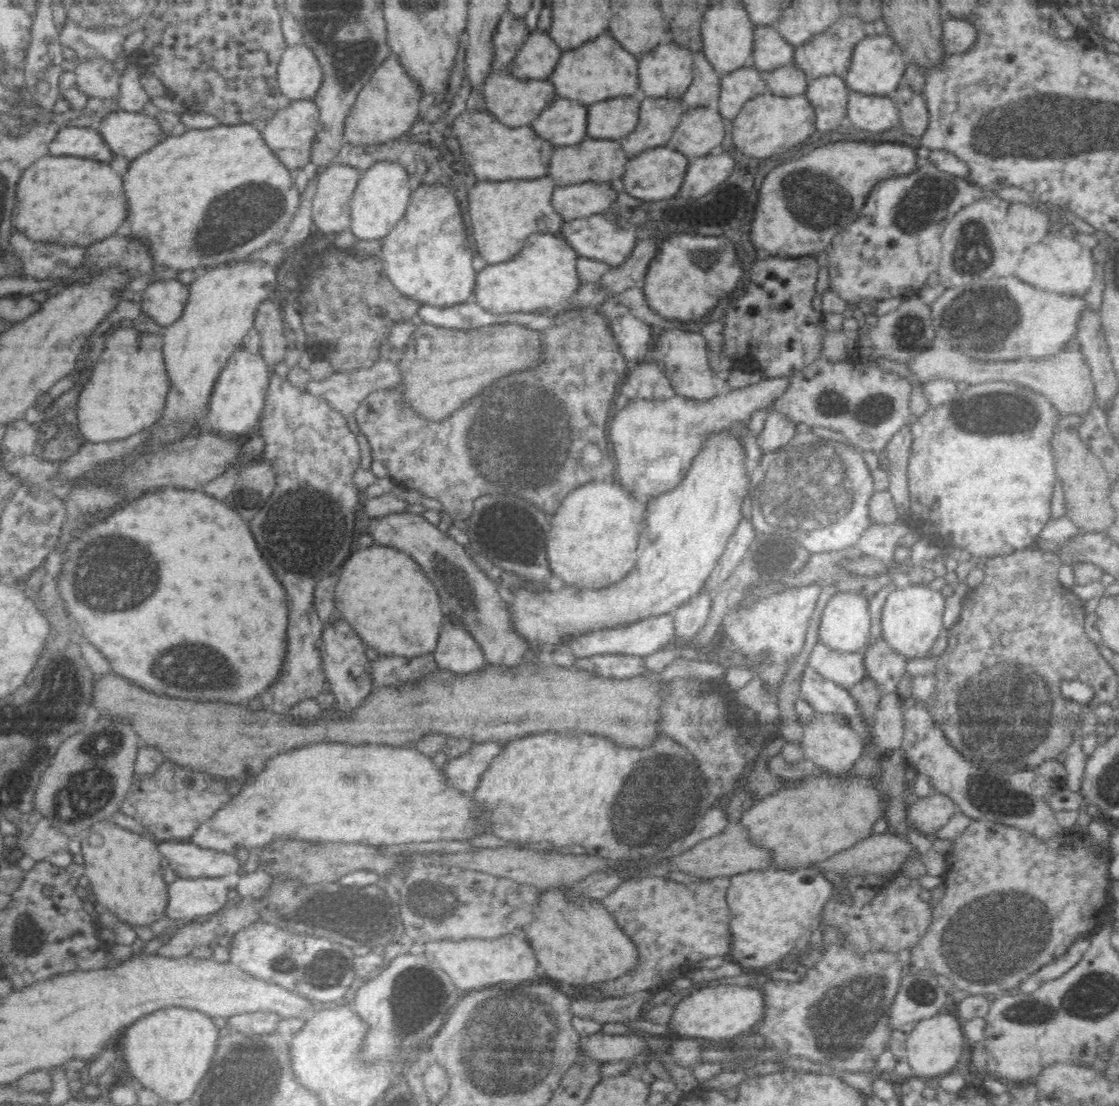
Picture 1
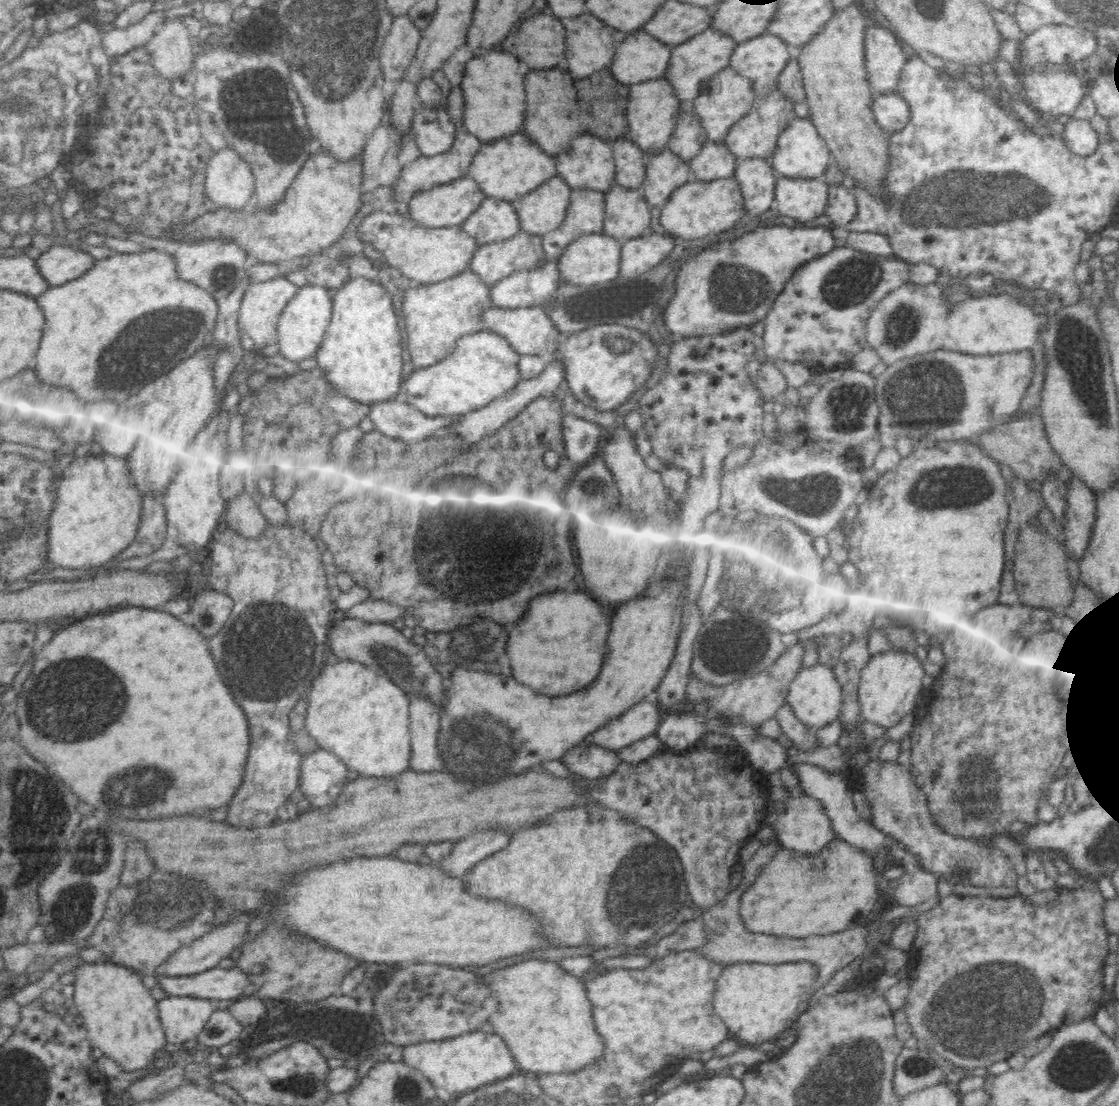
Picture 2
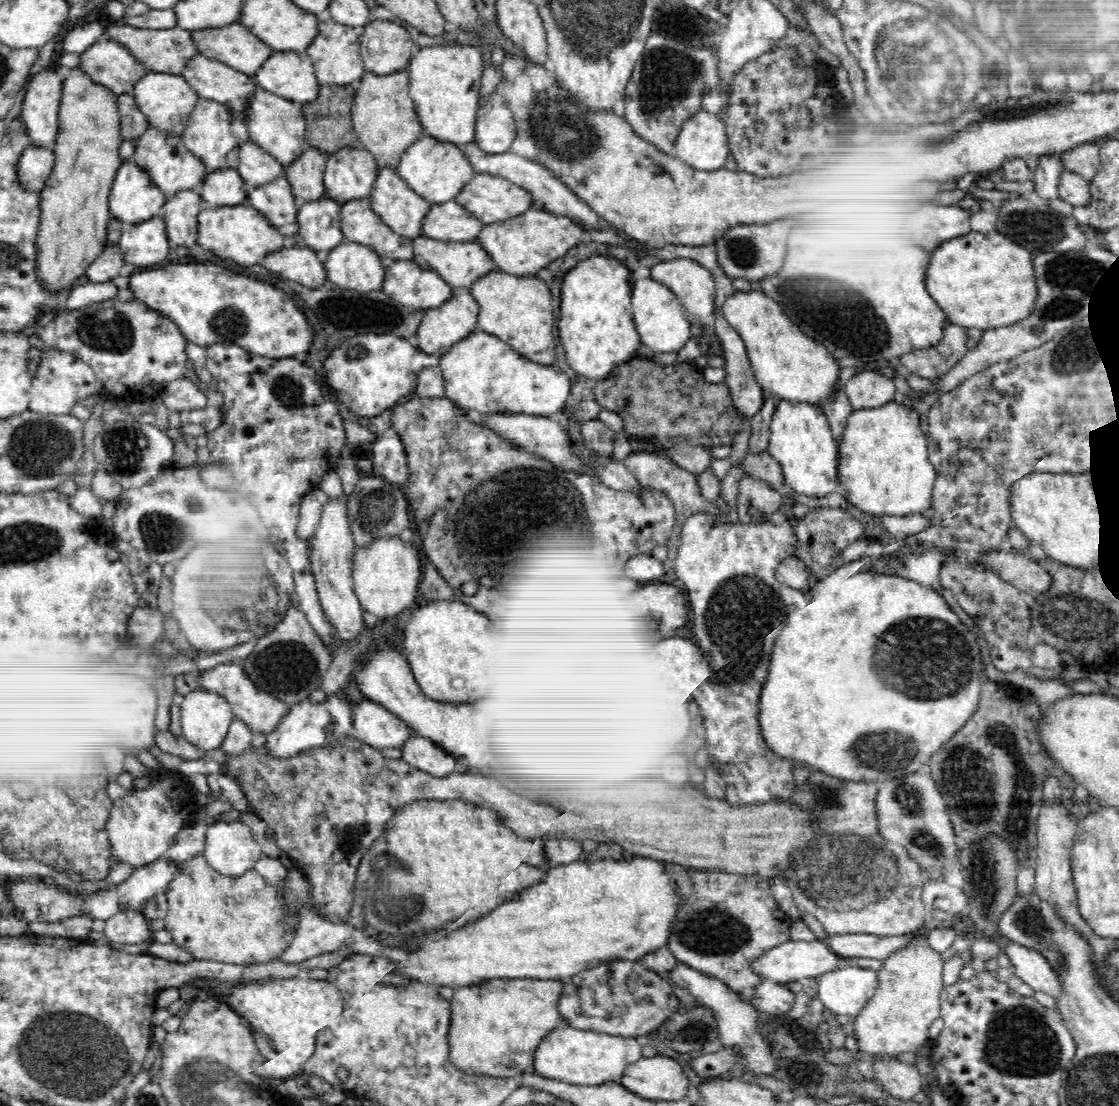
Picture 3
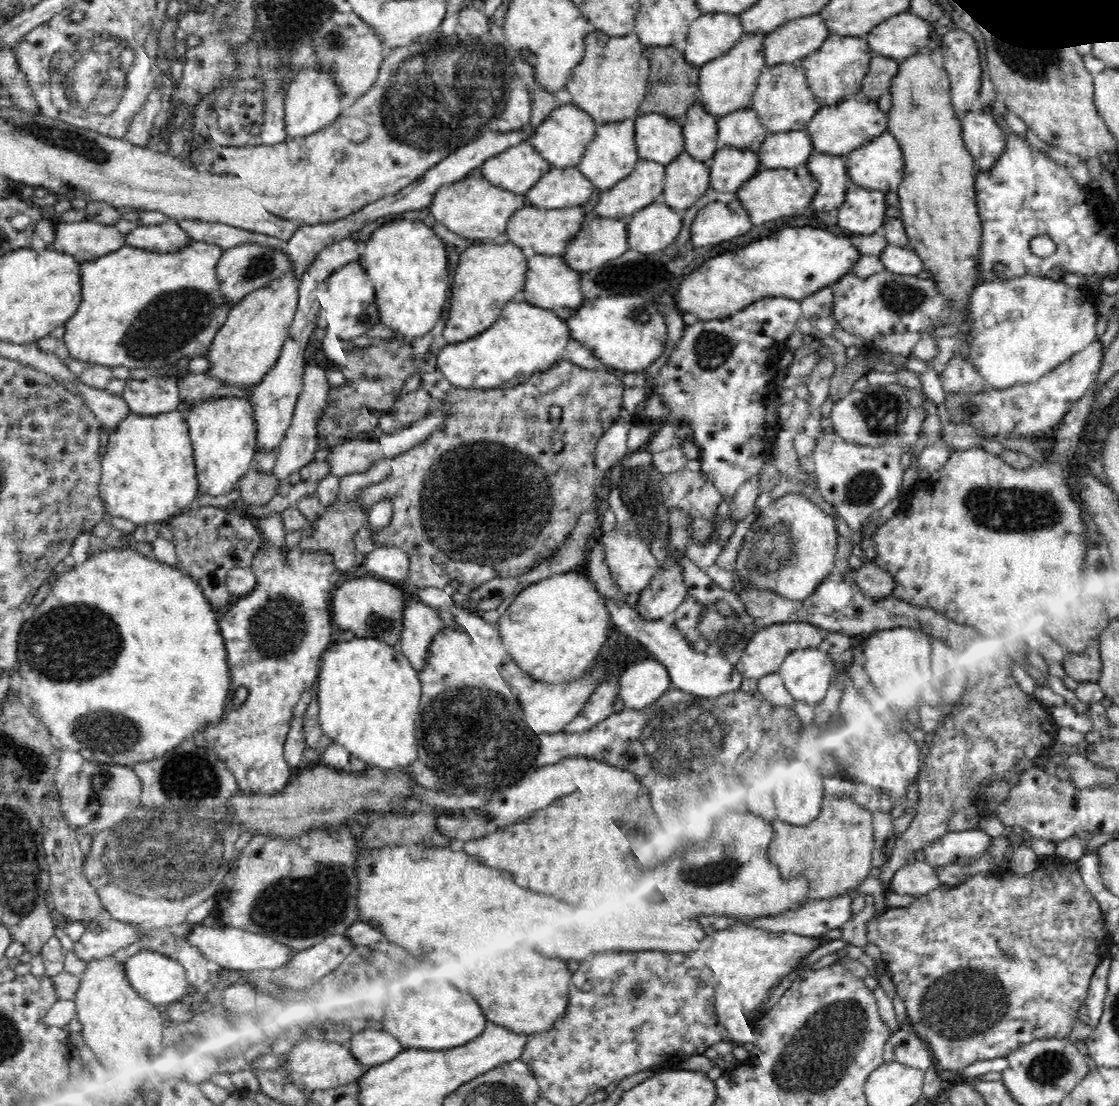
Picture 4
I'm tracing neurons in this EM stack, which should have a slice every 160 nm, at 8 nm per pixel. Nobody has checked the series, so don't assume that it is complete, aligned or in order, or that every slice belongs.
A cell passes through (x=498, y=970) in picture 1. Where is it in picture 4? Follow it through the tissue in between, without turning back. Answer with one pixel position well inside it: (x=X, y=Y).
(x=443, y=1018)

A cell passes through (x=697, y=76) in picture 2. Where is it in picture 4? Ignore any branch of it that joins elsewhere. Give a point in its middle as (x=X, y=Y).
(x=794, y=41)

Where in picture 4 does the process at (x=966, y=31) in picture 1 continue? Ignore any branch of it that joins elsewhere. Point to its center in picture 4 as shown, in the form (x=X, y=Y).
(x=985, y=138)

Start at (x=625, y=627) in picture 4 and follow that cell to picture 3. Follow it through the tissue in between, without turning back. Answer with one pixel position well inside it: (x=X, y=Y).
(x=304, y=726)

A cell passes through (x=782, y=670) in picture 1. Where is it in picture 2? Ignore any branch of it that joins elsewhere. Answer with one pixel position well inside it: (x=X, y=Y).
(x=755, y=700)

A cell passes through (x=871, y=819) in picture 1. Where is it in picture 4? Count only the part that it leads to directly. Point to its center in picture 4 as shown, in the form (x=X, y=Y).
(x=835, y=850)

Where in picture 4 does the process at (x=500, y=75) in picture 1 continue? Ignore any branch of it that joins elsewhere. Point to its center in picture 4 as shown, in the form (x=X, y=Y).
(x=519, y=169)

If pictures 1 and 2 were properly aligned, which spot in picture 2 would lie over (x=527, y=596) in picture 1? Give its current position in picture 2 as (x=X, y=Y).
(x=495, y=703)

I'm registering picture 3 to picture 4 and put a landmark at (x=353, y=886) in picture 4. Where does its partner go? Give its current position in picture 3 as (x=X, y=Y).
(x=654, y=900)

